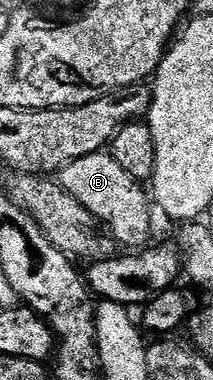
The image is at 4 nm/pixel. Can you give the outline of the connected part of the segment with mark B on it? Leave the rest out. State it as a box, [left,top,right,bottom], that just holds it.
[60,150,152,249]

